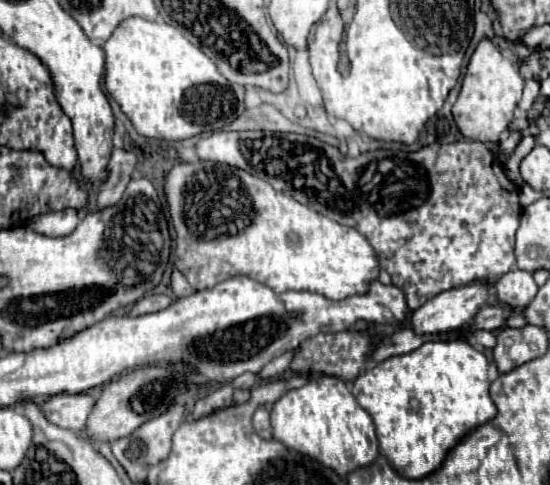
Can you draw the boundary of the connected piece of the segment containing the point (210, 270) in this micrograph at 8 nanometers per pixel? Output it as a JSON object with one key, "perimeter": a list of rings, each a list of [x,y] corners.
{"perimeter":[[[204,160],[190,164],[178,162],[164,176],[164,194],[176,230],[176,268],[186,276],[194,290],[212,288],[234,276],[248,276],[276,292],[308,290],[332,300],[342,300],[364,294],[368,284],[378,278],[376,254],[360,232],[318,214],[240,168]]]}

